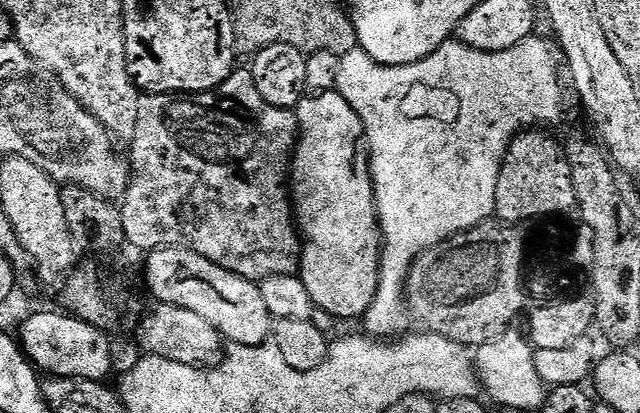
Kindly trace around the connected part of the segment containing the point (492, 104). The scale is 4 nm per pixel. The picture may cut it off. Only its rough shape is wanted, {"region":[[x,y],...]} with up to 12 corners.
{"region":[[451,38],[360,47],[334,88],[366,131],[382,229],[364,317],[394,336],[421,252],[495,215],[510,141],[561,118],[560,60]]}

